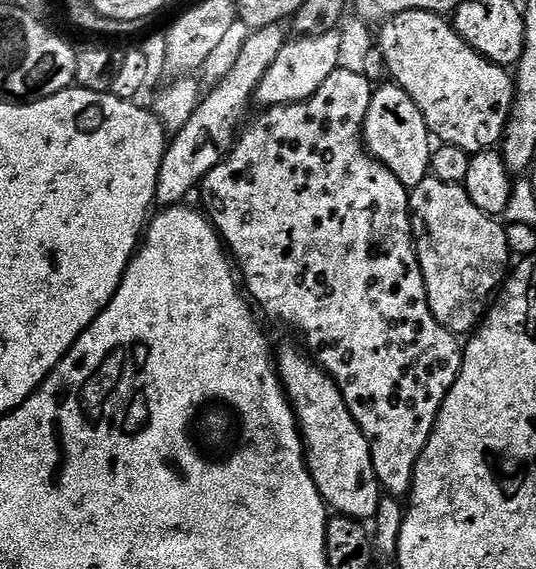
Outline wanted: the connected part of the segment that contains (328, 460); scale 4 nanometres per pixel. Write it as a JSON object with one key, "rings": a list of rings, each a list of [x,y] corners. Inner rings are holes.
{"rings":[[[298,348],[278,351],[275,363],[285,395],[289,397],[289,405],[297,415],[301,438],[305,441],[305,462],[309,466],[311,478],[334,513],[369,522],[380,510],[383,497],[383,489],[377,481],[371,458],[369,440],[363,430],[359,430],[339,386],[312,355]]]}

